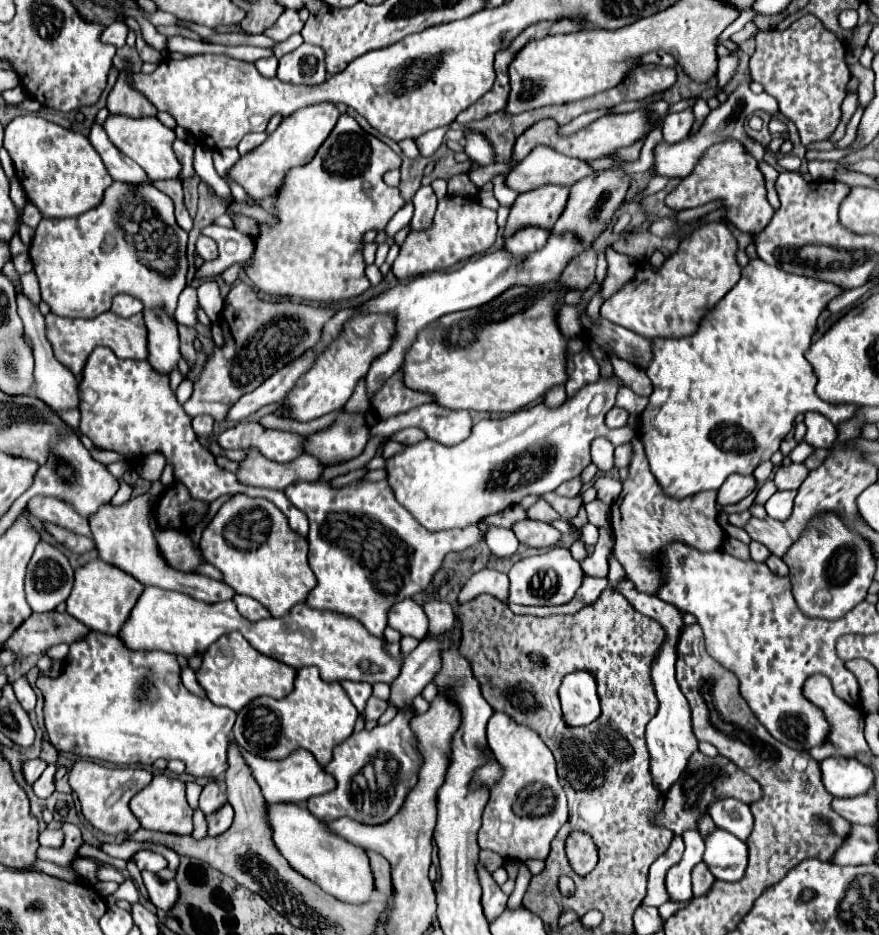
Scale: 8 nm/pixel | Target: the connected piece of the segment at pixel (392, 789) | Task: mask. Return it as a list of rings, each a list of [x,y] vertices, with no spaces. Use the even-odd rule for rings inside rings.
[[[411,704],[411,708],[407,708],[407,712],[399,712],[391,722],[381,725],[378,724],[373,730],[361,730],[361,732],[357,732],[357,734],[351,734],[343,744],[339,744],[339,746],[333,750],[333,760],[331,760],[331,764],[325,766],[325,770],[335,776],[337,788],[331,790],[331,792],[327,792],[327,794],[323,794],[323,796],[315,796],[315,798],[307,800],[307,808],[311,810],[311,814],[317,816],[319,820],[335,820],[337,816],[349,816],[349,818],[353,818],[353,820],[357,820],[357,822],[365,822],[365,824],[381,824],[381,822],[389,820],[391,816],[395,816],[395,814],[399,812],[399,808],[401,808],[407,792],[417,784],[417,772],[419,772],[421,760],[423,760],[421,754],[419,754],[419,750],[417,750],[417,746],[415,746],[415,736],[413,736],[411,726],[409,726],[411,718],[415,718],[415,706],[413,706],[413,704]],[[379,756],[385,756],[387,762],[397,762],[395,782],[393,782],[393,786],[389,786],[389,788],[379,786],[379,780],[375,780],[377,786],[371,788],[371,786],[367,784],[369,780],[361,776],[361,774],[363,774],[363,766],[367,766],[371,760],[375,760],[375,758],[379,758]]]

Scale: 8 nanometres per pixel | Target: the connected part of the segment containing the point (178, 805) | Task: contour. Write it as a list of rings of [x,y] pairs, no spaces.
[[[167,774],[155,776],[151,784],[131,800],[131,810],[139,818],[141,826],[147,830],[161,830],[161,832],[175,832],[175,834],[193,832],[193,822],[191,822],[193,810],[185,800],[185,784]]]

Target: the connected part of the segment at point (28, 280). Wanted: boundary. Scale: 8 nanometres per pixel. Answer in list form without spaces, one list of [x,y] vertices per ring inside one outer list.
[[[30,271],[21,276],[21,285],[25,295],[34,303],[39,305],[41,301],[40,288],[34,271]]]

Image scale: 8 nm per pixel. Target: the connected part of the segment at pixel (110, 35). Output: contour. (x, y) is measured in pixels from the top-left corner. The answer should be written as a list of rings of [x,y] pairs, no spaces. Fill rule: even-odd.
[[[117,20],[111,26],[107,26],[107,32],[103,32],[103,42],[109,42],[115,48],[121,48],[125,46],[127,34],[129,34],[129,26],[123,20]]]

